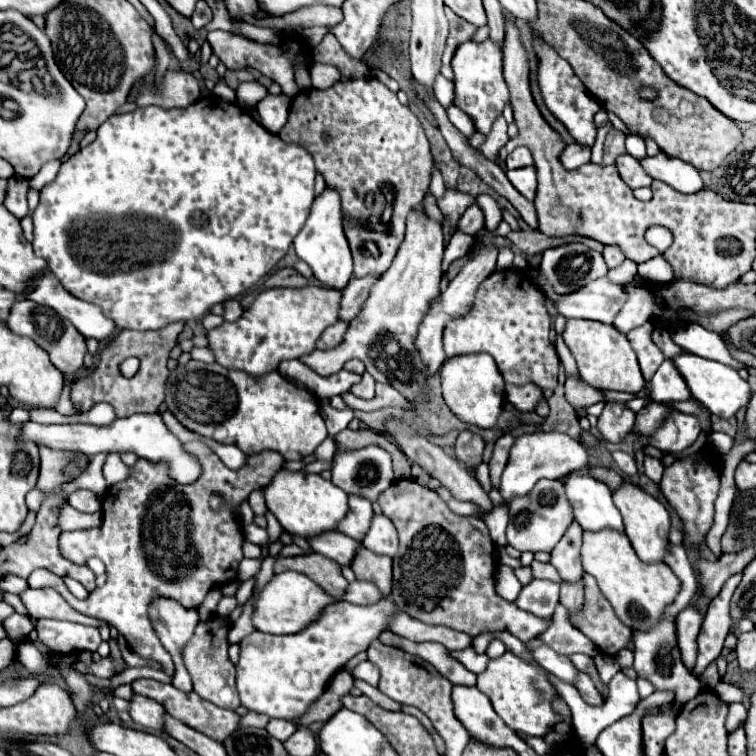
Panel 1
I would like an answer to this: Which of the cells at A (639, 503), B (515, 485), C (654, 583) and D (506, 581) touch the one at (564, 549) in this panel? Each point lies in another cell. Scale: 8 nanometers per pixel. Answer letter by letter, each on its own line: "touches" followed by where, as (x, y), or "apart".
A: apart
B: apart
C: touches (580, 554)
D: apart

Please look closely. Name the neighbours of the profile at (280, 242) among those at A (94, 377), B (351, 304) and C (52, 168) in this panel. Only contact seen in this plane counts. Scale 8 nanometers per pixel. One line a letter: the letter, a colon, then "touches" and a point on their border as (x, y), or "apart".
A: touches (152, 329)
B: apart
C: touches (54, 179)

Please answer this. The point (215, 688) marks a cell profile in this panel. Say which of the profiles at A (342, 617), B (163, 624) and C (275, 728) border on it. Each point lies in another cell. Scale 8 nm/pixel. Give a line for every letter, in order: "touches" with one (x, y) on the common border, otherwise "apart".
A: touches (236, 685)
B: touches (184, 661)
C: apart

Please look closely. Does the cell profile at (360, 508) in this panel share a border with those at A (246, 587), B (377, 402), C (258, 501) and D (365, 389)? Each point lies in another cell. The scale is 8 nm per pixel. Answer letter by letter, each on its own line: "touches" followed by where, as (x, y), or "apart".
A: apart
B: apart
C: apart
D: apart

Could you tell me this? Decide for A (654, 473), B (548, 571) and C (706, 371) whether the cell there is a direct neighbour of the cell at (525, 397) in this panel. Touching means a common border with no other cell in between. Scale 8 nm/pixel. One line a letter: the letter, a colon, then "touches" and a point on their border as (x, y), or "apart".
A: apart
B: apart
C: apart

